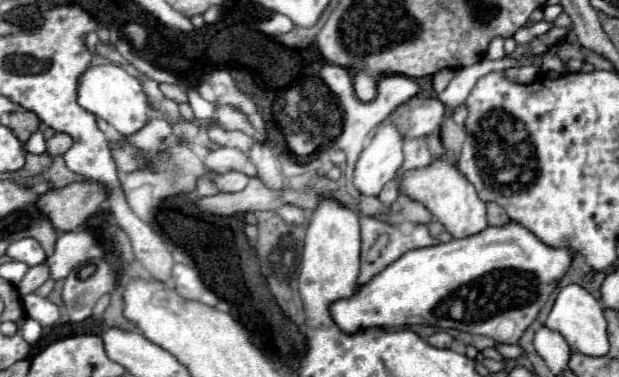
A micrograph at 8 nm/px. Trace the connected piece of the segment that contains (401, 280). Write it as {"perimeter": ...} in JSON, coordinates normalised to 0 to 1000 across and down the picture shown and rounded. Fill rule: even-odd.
{"perimeter":[[[834,589],[811,605],[788,599],[769,626],[656,668],[565,790],[536,801],[533,844],[559,886],[591,870],[695,859],[714,875],[737,870],[779,886],[808,912],[837,912],[889,775],[914,727],[921,695],[921,663],[876,647],[856,610]]]}

